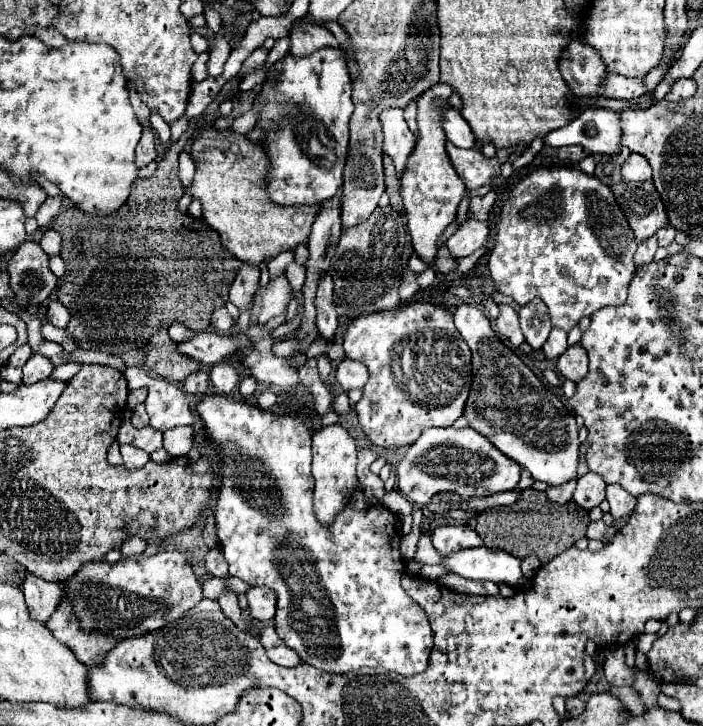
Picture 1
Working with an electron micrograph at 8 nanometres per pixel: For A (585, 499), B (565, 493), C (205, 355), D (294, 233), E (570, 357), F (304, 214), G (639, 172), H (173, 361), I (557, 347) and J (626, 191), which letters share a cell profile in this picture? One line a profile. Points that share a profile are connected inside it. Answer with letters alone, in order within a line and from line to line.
A
B
C
D F
E
G
H
I
J

